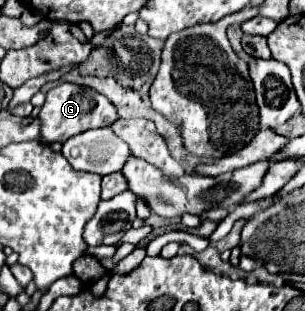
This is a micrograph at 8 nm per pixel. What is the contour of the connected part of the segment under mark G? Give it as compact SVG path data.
M61 83L47 91L47 99L39 111L39 119L41 119L41 131L39 131L37 139L43 145L51 145L51 143L65 143L69 137L79 135L83 131L111 125L117 119L117 111L115 111L113 103L107 97L103 97L101 93L97 93L89 87Z

